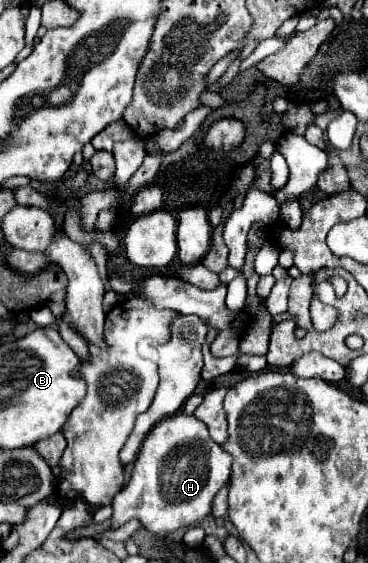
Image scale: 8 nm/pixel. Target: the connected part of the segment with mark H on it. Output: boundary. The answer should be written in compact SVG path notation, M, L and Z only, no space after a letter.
M175 414L159 422L145 438L129 484L111 502L113 526L137 518L155 538L169 538L191 524L199 526L213 506L215 494L231 476L231 456L211 440L207 426L193 416Z

